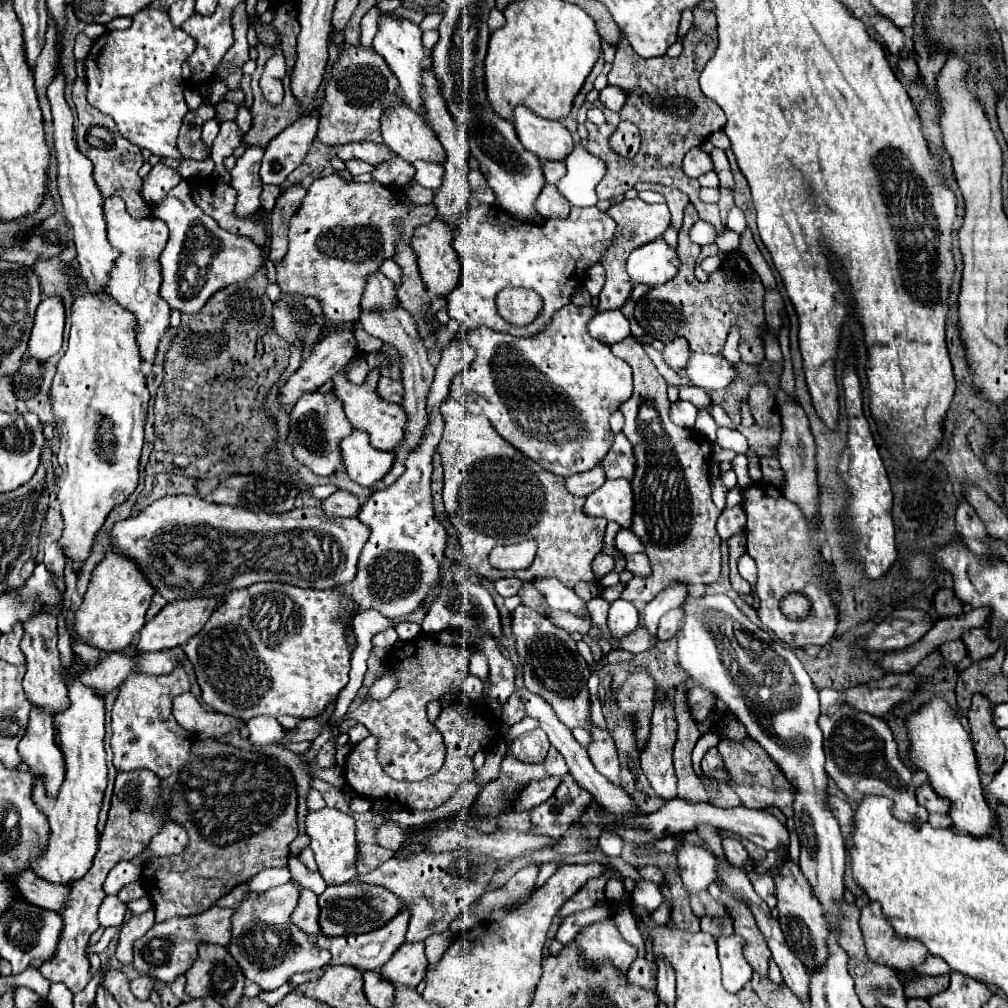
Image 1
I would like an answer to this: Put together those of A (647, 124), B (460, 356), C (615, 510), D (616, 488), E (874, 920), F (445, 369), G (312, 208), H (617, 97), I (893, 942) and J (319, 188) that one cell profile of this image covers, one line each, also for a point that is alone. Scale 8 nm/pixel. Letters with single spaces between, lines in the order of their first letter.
A
B F
C D
E I
G J
H

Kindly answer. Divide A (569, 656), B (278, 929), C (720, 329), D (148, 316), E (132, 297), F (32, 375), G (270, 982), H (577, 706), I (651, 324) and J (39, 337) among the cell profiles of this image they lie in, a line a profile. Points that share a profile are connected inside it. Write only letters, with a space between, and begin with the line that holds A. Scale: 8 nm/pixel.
A H
B G
C I
D E
F
J

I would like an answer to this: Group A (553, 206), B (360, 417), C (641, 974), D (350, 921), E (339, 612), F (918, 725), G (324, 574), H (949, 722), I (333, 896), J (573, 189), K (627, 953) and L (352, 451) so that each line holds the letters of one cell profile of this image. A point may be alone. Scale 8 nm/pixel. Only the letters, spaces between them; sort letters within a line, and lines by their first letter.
A
B
C
D I
E
F H
G
J
K
L

